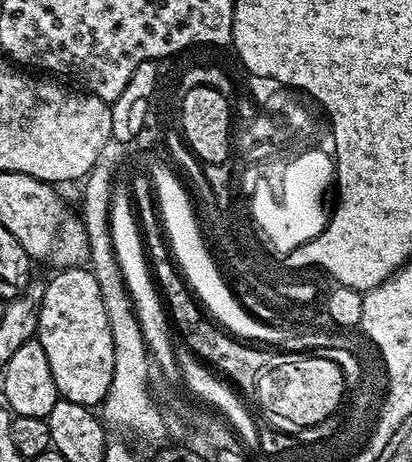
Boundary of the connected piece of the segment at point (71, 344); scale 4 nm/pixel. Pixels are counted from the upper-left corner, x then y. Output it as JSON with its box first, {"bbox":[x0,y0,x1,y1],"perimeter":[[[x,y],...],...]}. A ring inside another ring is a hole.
{"bbox":[35,267,115,408],"perimeter":[[[88,267],[63,268],[53,275],[57,276],[51,277],[45,284],[35,339],[47,354],[47,363],[51,366],[51,378],[55,378],[58,397],[93,408],[104,401],[115,370],[115,346],[111,338],[111,322],[107,322],[107,306],[103,306],[99,282],[95,282],[95,274]]]}

